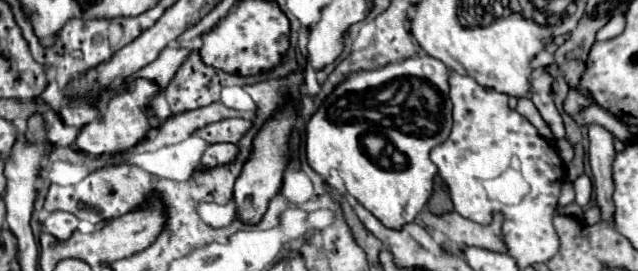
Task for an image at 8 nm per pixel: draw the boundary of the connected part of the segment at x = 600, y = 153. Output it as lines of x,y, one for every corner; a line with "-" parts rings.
599,124
589,126
589,162
595,178
595,196
601,208
601,220
613,220
613,134

